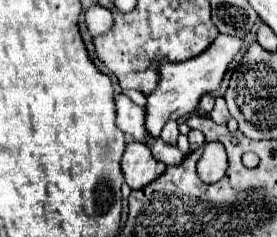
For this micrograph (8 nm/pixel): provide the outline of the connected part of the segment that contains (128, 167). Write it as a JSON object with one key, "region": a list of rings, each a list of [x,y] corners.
{"region":[[[129,142],[121,160],[121,170],[129,188],[139,190],[149,182],[153,182],[153,178],[161,176],[165,170],[165,164],[153,158],[147,144]]]}

